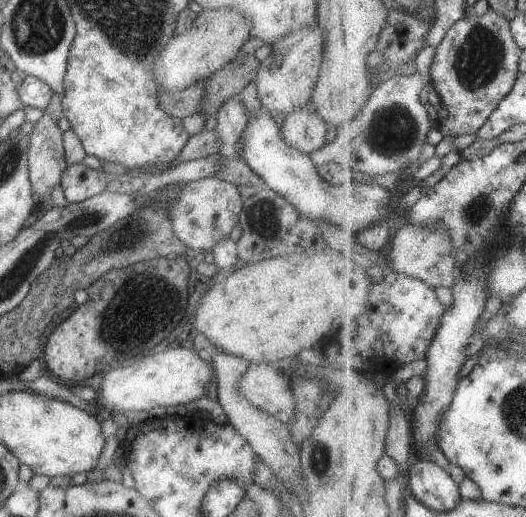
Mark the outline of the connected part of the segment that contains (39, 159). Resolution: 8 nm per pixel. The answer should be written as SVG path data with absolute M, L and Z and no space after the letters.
M45 110L42 117L34 123L34 129L28 138L28 167L32 189L42 205L45 205L45 199L60 183L62 173L68 166L61 129Z

